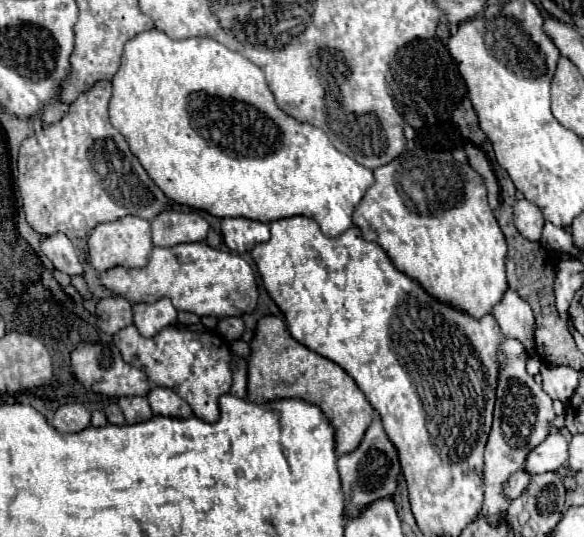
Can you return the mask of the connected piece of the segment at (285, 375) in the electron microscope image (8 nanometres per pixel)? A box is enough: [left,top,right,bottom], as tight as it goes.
[248,316,374,454]

